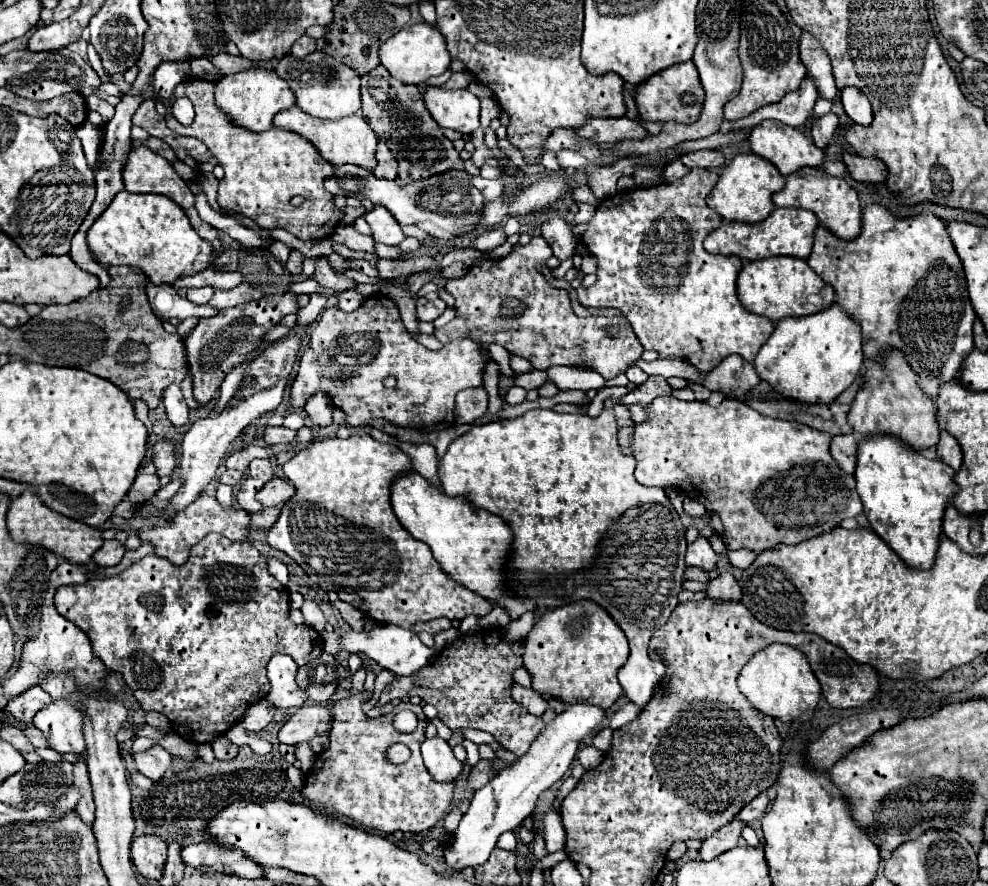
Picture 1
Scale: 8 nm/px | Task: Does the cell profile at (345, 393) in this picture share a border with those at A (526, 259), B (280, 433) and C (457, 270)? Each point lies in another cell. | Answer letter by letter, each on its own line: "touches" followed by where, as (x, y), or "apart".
A: touches (469, 339)
B: apart
C: apart

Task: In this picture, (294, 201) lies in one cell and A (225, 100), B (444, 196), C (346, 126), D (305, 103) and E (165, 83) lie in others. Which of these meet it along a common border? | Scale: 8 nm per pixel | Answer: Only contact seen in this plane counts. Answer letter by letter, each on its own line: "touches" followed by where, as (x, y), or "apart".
A: touches (231, 118)
B: touches (325, 188)
C: touches (309, 141)
D: apart
E: touches (173, 90)

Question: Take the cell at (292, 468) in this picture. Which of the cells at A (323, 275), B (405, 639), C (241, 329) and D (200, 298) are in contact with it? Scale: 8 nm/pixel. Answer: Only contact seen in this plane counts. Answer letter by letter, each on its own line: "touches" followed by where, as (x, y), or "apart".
A: apart
B: touches (394, 623)
C: apart
D: apart

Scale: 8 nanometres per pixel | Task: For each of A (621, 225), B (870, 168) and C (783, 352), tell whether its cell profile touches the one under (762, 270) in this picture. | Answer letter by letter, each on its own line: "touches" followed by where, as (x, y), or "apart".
A: touches (743, 304)
B: apart
C: touches (805, 315)

